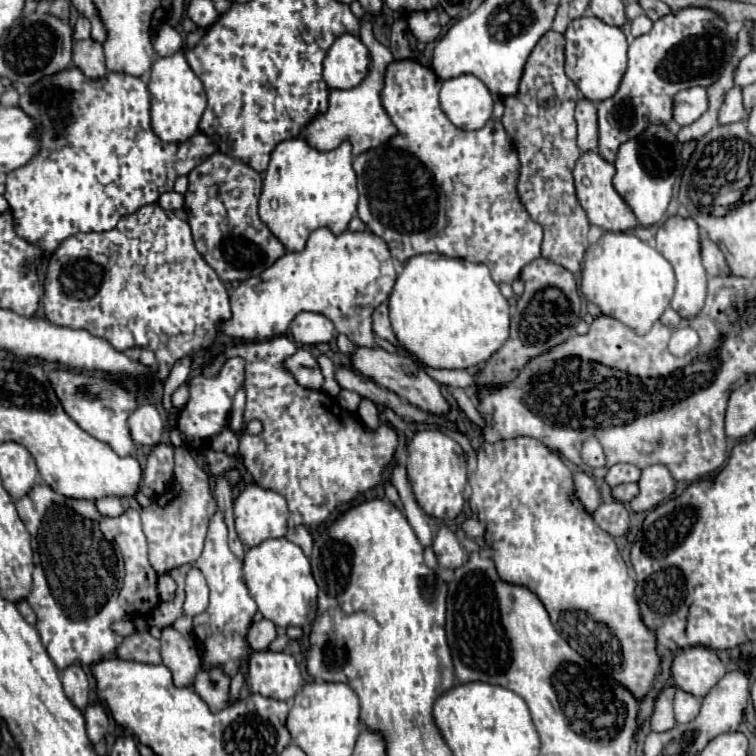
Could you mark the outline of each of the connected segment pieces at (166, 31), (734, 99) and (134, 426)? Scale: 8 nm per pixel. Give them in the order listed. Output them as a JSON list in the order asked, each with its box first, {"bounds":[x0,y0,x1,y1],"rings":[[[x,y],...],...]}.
[{"bounds":[153,25,183,57],"rings":[[[163,25],[157,31],[155,39],[153,39],[153,47],[155,47],[155,51],[157,51],[159,57],[167,57],[167,55],[177,53],[181,49],[181,45],[183,45],[181,35],[171,25]]]},{"bounds":[719,87,745,125],"rings":[[[733,87],[727,95],[725,101],[719,109],[719,123],[721,125],[729,125],[729,123],[737,123],[745,119],[745,109],[743,109],[743,95],[739,87]]]},{"bounds":[127,405,169,447],"rings":[[[153,405],[137,407],[131,413],[127,425],[131,431],[131,439],[137,445],[147,445],[147,447],[157,445],[163,439],[165,429],[169,429],[169,423],[161,419],[159,411]]]}]

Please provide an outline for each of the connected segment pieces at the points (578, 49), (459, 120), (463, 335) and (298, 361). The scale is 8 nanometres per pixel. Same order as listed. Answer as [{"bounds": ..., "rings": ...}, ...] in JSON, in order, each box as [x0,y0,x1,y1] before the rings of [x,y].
[{"bounds":[565,17,627,101],"rings":[[[579,17],[571,21],[565,37],[565,72],[589,101],[613,97],[627,69],[627,39],[619,27],[607,25],[597,17]]]},{"bounds":[439,75,493,129],"rings":[[[473,75],[447,79],[439,93],[441,109],[459,129],[481,129],[493,113],[489,89]]]},{"bounds":[389,253,509,369],"rings":[[[439,253],[415,255],[405,261],[389,295],[389,319],[399,343],[433,369],[479,367],[509,337],[509,303],[491,279],[487,265]]]},{"bounds":[285,349,323,389],"rings":[[[297,349],[293,357],[285,359],[285,369],[297,377],[297,383],[305,389],[321,389],[323,375],[315,357],[307,349]]]}]

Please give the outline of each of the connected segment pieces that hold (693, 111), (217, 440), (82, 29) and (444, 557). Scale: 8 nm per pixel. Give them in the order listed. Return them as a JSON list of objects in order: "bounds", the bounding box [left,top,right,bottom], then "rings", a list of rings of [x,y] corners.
[{"bounds":[673,87,707,127],"rings":[[[701,87],[683,89],[673,99],[673,121],[681,127],[697,121],[707,109],[707,91]]]},{"bounds":[209,429,239,453],"rings":[[[223,429],[221,433],[213,435],[209,439],[209,447],[213,451],[225,451],[225,453],[237,453],[237,447],[239,447],[239,435],[231,429]]]},{"bounds":[73,17,91,41],"rings":[[[79,17],[77,23],[75,23],[73,39],[75,39],[75,41],[79,41],[79,39],[89,39],[89,33],[91,33],[91,23],[89,23],[89,19]]]},{"bounds":[433,527,465,569],"rings":[[[449,527],[439,529],[439,533],[435,535],[435,541],[433,541],[433,551],[437,555],[439,567],[457,569],[463,565],[463,559],[465,559],[463,547]]]}]

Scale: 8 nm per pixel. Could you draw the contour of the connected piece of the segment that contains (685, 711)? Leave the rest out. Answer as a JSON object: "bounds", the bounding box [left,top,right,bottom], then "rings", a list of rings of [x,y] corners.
{"bounds":[673,689,701,723],"rings":[[[677,689],[673,707],[675,707],[675,721],[677,723],[689,723],[689,721],[693,721],[697,717],[699,707],[701,707],[701,699]]]}

